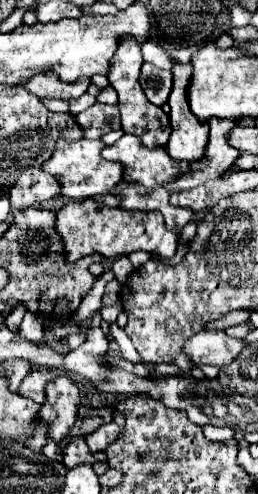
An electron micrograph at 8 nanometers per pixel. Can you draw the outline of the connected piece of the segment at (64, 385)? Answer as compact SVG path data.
M56 377L46 385L46 403L42 405L40 419L48 433L48 443L42 447L42 453L56 463L64 463L64 451L60 441L68 437L68 431L76 423L76 413L80 407L80 395L74 381L68 377Z

